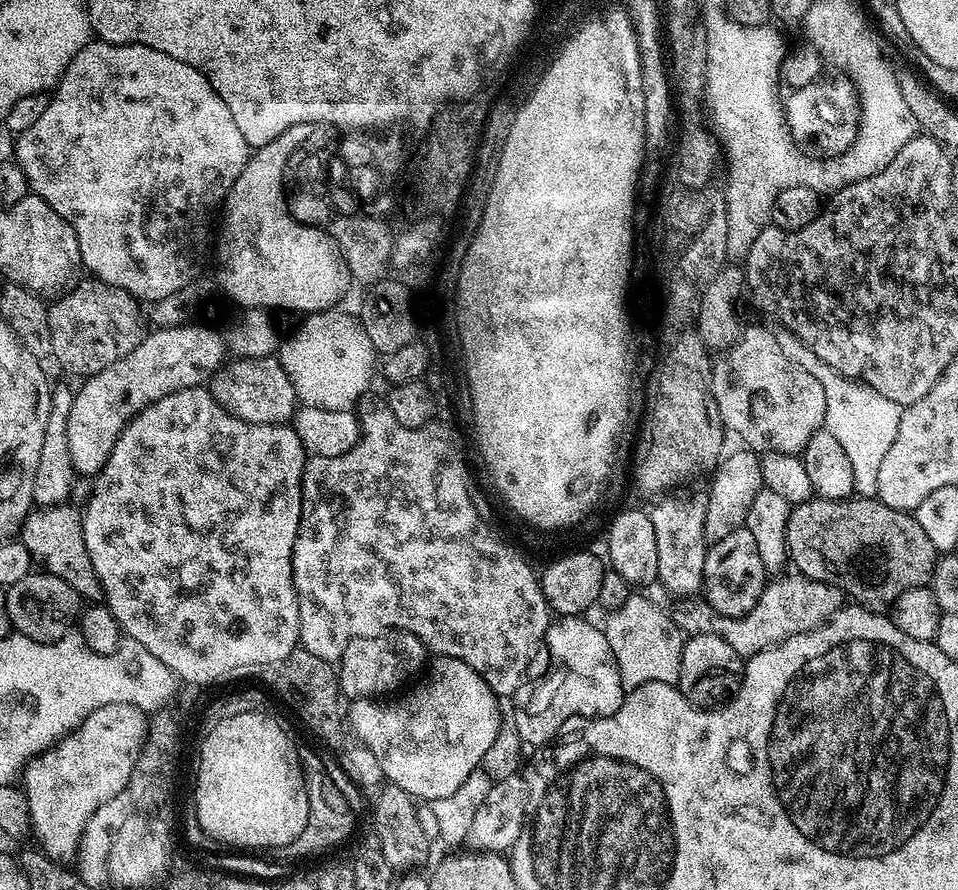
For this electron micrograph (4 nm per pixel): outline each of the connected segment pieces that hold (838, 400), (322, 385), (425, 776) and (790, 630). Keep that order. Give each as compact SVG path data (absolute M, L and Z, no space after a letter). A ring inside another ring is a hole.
M777 327L775 329L778 346L782 346L782 354L790 358L790 362L806 374L814 374L818 382L822 382L822 390L826 390L826 414L824 415L824 428L834 438L838 438L842 450L846 450L846 458L850 458L850 466L854 474L853 491L863 499L876 496L879 467L882 458L886 458L886 450L894 442L898 434L901 405L890 402L890 398L882 398L873 388L855 380L848 380L838 374L810 346L806 346L789 328Z
M314 314L292 337L287 337L278 349L278 359L286 378L296 391L296 399L305 408L321 408L346 412L355 409L362 397L369 391L368 383L372 380L372 371L377 371L378 354L370 342L366 330L355 315L328 316L332 314Z
M436 656L433 661L426 668L428 677L417 688L409 687L400 694L405 696L397 695L392 698L397 700L387 702L361 698L346 708L351 735L353 732L355 739L374 754L385 781L398 785L420 802L454 794L469 774L481 767L483 754L502 725L496 706L498 697L479 674L458 658Z
M799 574L781 575L771 582L765 583L762 598L744 616L735 618L732 616L716 616L714 631L721 636L741 658L747 658L764 652L792 636L803 632L812 632L821 628L836 615L845 603L846 596L841 589L832 584L823 584L817 580L811 580L809 576Z

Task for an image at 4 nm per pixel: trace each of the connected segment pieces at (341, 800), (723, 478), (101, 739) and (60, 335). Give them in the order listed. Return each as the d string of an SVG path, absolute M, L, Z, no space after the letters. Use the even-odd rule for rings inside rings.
M304 752L300 768L304 771L304 785L308 799L308 817L302 834L296 840L285 844L282 852L290 859L296 860L299 856L316 856L327 848L336 848L356 828L356 816L352 813L352 804L348 796L336 785L334 777L328 773L324 765L324 756L321 753Z
M735 436L724 437L724 445L718 454L718 462L711 473L712 485L708 488L708 505L702 508L704 514L704 538L709 545L717 544L726 534L744 527L744 519L750 510L750 502L764 487L760 456L747 446L738 446Z
M114 702L110 706L102 706L94 710L94 714L87 716L56 747L35 757L24 769L22 787L30 802L32 832L40 839L39 847L45 856L57 862L71 861L79 847L82 830L86 822L90 822L90 814L94 814L98 806L110 802L110 798L125 795L134 762L138 762L138 754L147 741L149 725L149 713L143 712L137 704Z
M84 278L74 290L48 304L51 359L68 372L87 378L106 370L118 358L126 358L146 335L141 305L126 290L95 278Z

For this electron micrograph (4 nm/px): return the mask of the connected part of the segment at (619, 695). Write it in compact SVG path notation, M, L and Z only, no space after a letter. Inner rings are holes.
M583 615L562 616L549 623L548 633L544 635L546 652L548 648L548 660L552 663L548 668L548 673L533 688L521 686L515 696L511 697L512 719L510 719L510 724L516 728L524 746L530 746L530 744L544 746L555 741L557 739L556 731L567 720L572 720L575 716L584 716L583 718L612 716L622 706L626 687L620 677L605 629L599 623L598 625L591 624L590 621L584 619L588 618Z

